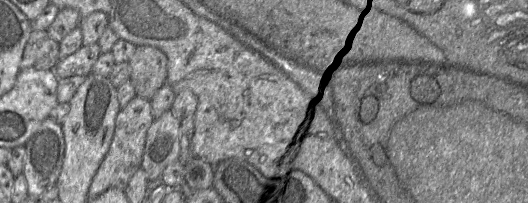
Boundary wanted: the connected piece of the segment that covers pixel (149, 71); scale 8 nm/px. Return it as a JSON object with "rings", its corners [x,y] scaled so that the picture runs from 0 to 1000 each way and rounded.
{"rings":[[[258,227],[242,315],[246,399],[256,433],[258,468],[284,498],[314,409],[314,271],[290,227]]]}

